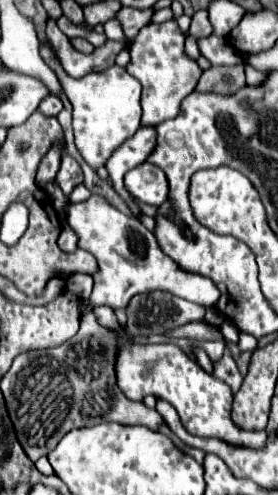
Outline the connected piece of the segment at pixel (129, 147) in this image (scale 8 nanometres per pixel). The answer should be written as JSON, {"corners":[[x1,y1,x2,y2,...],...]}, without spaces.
{"corners":[[139,128,135,138,127,138,127,142,123,142,115,150,115,154,111,154,111,158,107,160,105,166,109,178,113,180,113,186,121,196,126,198,129,195,123,183,125,174,131,168,143,164,153,148,155,148,155,128]]}

